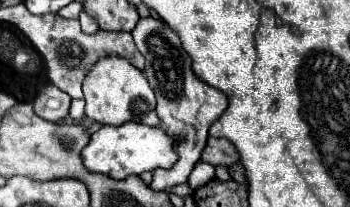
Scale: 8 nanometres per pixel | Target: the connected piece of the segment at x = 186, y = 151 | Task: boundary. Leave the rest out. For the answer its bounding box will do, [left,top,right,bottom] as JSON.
[131,17,227,191]

